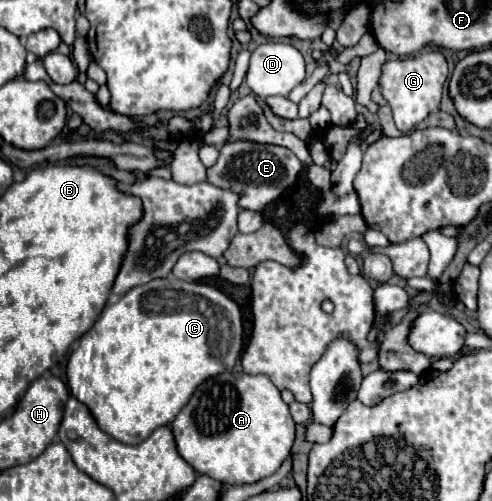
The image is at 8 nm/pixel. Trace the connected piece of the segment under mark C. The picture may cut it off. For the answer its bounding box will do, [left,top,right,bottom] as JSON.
[66,278,243,444]

